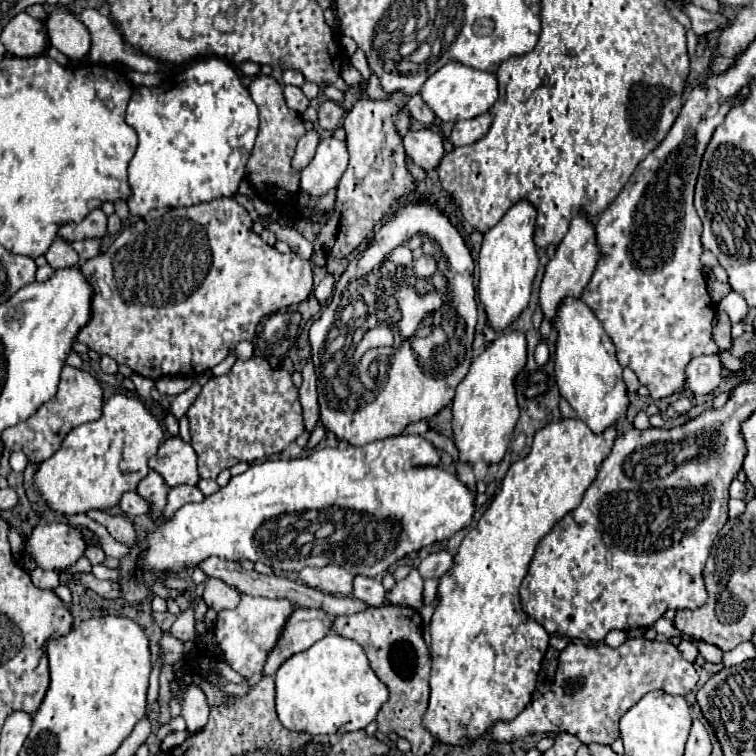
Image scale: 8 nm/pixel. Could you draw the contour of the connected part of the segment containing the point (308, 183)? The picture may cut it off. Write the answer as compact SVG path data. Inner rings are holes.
M334 136L322 138L312 162L300 172L300 190L310 198L322 198L336 188L344 168L348 166L348 152L342 140Z

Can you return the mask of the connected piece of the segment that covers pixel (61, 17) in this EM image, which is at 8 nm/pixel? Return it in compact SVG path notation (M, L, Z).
M56 8L46 18L50 44L70 60L80 60L90 54L90 32L68 8Z

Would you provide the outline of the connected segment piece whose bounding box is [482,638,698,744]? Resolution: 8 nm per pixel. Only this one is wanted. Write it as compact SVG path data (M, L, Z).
M632 638L632 640L626 640L618 648L610 648L606 644L574 644L574 642L570 642L566 646L566 650L562 650L562 654L560 654L560 664L558 664L552 688L544 696L532 700L516 718L508 720L508 722L502 722L502 720L494 722L482 734L482 738L498 742L498 744L506 744L506 742L516 742L528 734L568 732L568 734L578 736L584 744L590 744L590 742L612 744L620 736L620 730L618 730L620 718L644 694L648 694L652 690L664 690L674 696L686 696L690 690L696 688L696 684L698 684L698 672L696 672L694 664L686 662L680 656L678 648L668 642L658 642L658 640L652 642L646 638Z

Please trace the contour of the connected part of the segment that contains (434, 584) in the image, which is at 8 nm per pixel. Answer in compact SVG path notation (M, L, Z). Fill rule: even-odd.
M424 580L424 592L422 592L422 600L426 604L432 604L436 598L436 588L438 588L438 580Z

